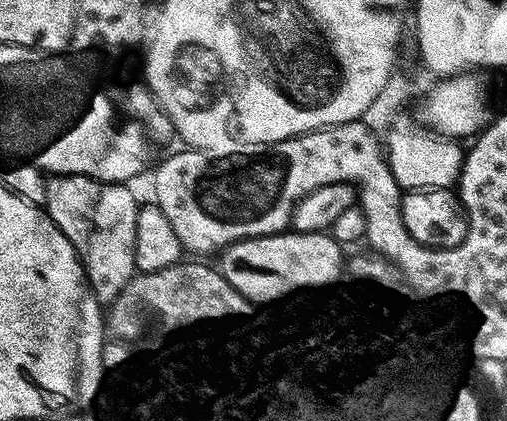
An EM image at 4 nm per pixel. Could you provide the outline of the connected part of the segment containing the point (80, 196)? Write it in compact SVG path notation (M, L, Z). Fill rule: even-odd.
M52 175L46 184L46 202L43 205L48 216L62 231L75 248L83 270L87 275L88 284L100 305L110 305L119 296L121 290L136 275L136 236L137 216L140 203L127 184L105 183L85 175Z

